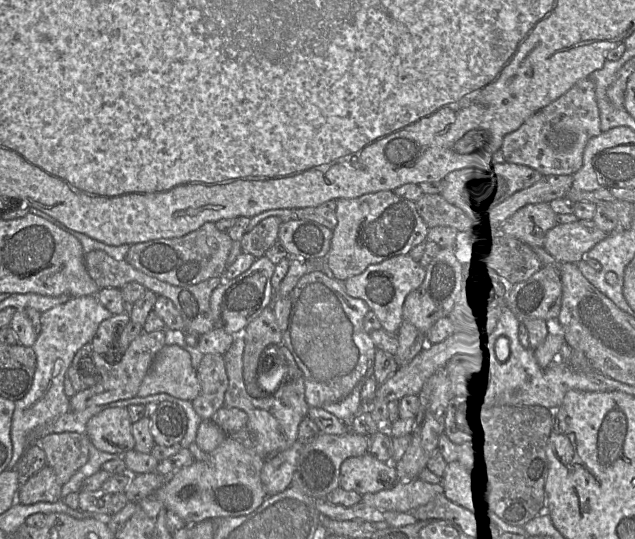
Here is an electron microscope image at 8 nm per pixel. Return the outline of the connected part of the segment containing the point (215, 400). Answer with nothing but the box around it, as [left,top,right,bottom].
[192,354,228,421]

